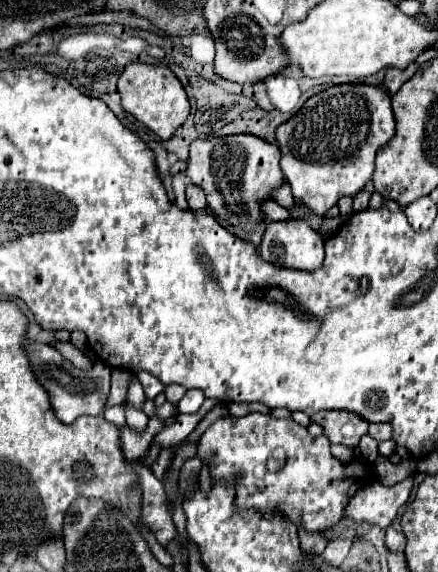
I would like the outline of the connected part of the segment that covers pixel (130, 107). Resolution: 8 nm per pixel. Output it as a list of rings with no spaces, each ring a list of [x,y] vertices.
[[[129,63],[117,81],[117,91],[121,95],[123,109],[161,139],[171,139],[175,129],[183,125],[189,115],[189,99],[185,95],[185,89],[167,65]]]

